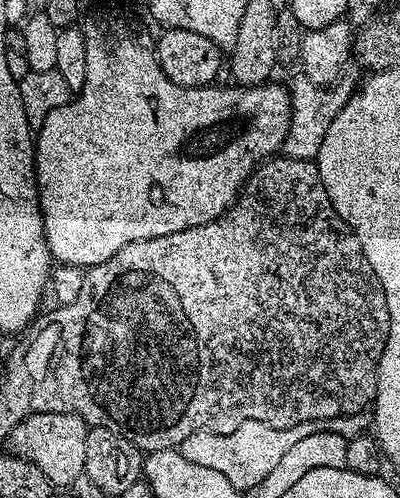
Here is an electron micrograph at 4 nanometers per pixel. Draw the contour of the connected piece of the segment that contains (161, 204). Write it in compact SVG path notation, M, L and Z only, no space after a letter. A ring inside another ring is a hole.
M98 18L90 27L85 27L88 56L88 73L84 75L84 88L80 88L60 108L48 112L48 116L37 127L34 138L34 179L38 181L38 206L42 209L42 227L46 233L46 246L50 249L51 259L63 266L89 268L96 264L104 264L120 248L130 242L139 242L145 238L168 236L172 232L180 232L184 228L192 228L200 224L208 224L216 220L229 208L242 192L242 187L256 167L263 160L277 155L286 141L286 130L290 126L290 94L285 85L263 84L261 86L197 86L188 88L180 84L172 84L168 76L164 76L164 68L160 68L155 47L146 38L137 38L128 27L114 18Z

